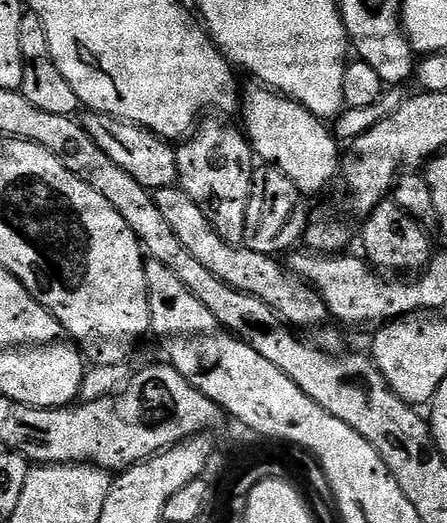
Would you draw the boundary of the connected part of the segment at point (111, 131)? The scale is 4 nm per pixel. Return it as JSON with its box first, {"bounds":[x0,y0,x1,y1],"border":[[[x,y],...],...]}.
{"bounds":[82,112,177,190],"border":[[[88,112],[82,123],[86,134],[130,174],[140,185],[149,190],[170,188],[177,183],[176,148],[161,136],[155,136],[150,130],[140,128],[136,124],[127,124],[125,120],[116,120],[112,116],[103,116],[100,112]]]}

